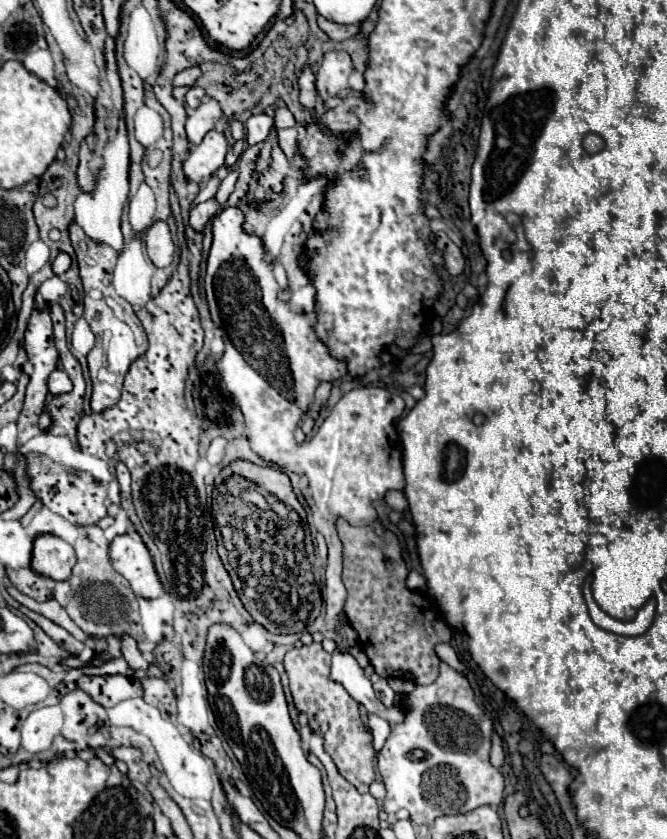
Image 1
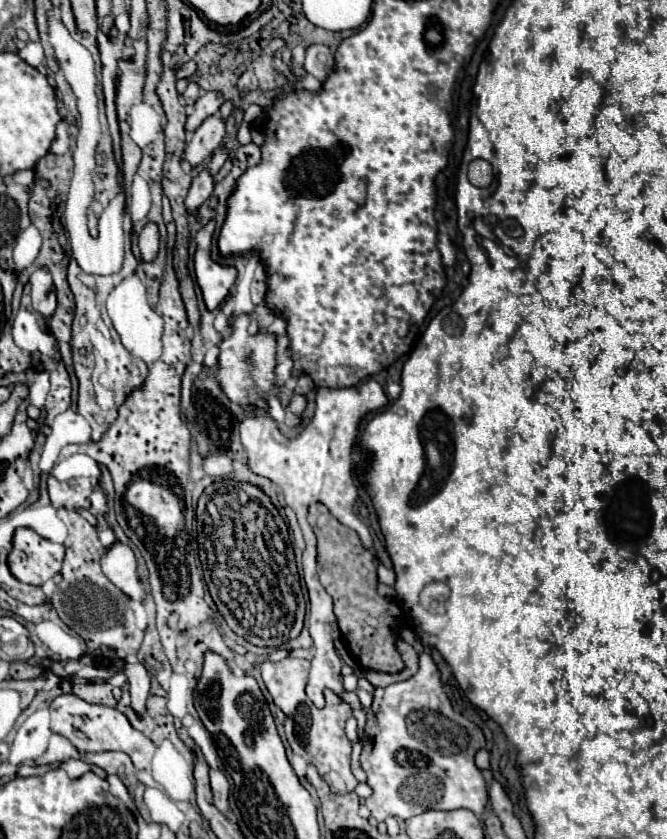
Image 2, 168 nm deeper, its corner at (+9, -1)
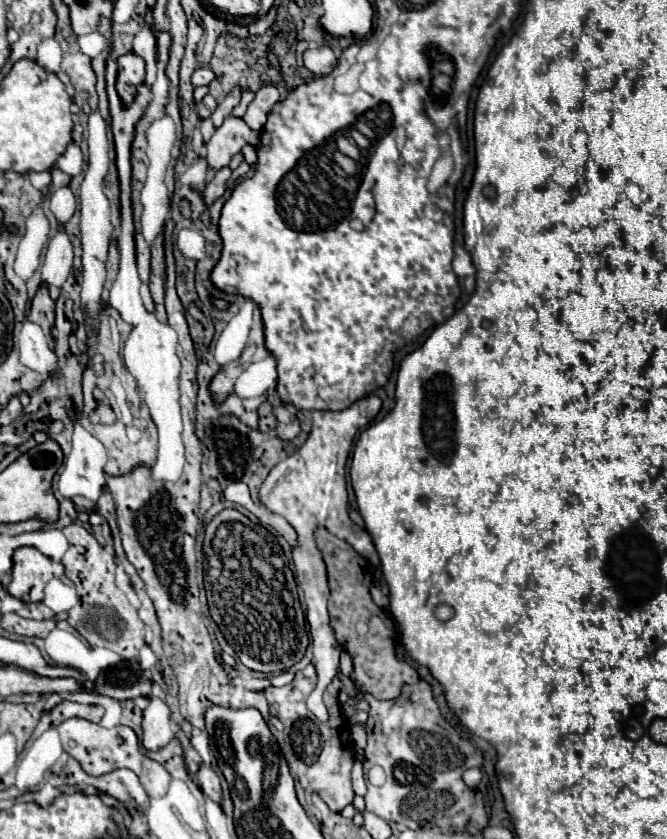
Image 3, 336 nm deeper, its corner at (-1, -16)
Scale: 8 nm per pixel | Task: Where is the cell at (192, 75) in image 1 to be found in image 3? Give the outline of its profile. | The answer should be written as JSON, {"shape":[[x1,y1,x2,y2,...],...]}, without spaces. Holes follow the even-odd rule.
{"shape":[[208,66,198,68,198,70,192,74,192,84,194,84,194,86,206,86,206,84,210,84,212,80,214,80,214,72,212,72]]}

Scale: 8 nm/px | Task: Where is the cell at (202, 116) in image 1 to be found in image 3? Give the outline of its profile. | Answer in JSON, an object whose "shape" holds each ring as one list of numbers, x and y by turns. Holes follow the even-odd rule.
{"shape":[[236,88,236,90,232,90,232,92,218,104,218,108,216,108,214,114,212,114,212,120,214,120,214,126,216,126,216,128,218,128,218,126,224,122,224,118,230,116,230,112,238,106,240,96,242,96,242,92]]}

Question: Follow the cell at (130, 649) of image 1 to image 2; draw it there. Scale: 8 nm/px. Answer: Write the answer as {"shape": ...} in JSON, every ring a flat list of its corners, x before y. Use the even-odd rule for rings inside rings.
{"shape":[[142,663,126,665,124,669,128,683,130,683,130,697,132,697,132,709,138,717,144,717,146,713,146,699,150,695,150,675]]}

